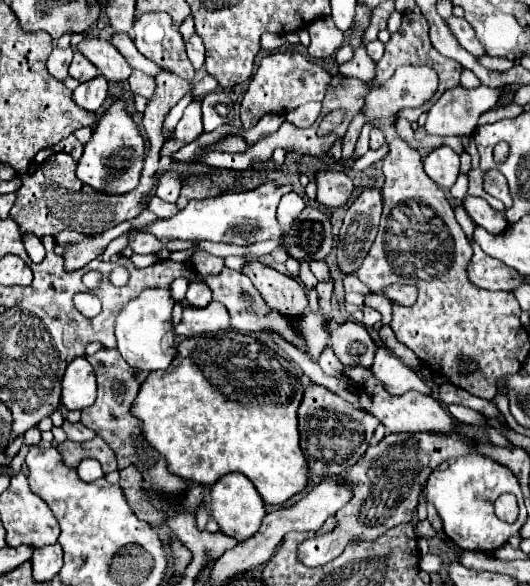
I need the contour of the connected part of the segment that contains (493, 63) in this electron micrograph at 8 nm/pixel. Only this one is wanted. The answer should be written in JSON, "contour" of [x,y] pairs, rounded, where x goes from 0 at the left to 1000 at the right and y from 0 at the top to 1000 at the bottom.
{"contour":[[[909,96],[902,99],[902,106],[925,119],[958,119],[962,113],[970,113],[970,102],[958,102],[958,99],[928,99],[928,96]]]}

